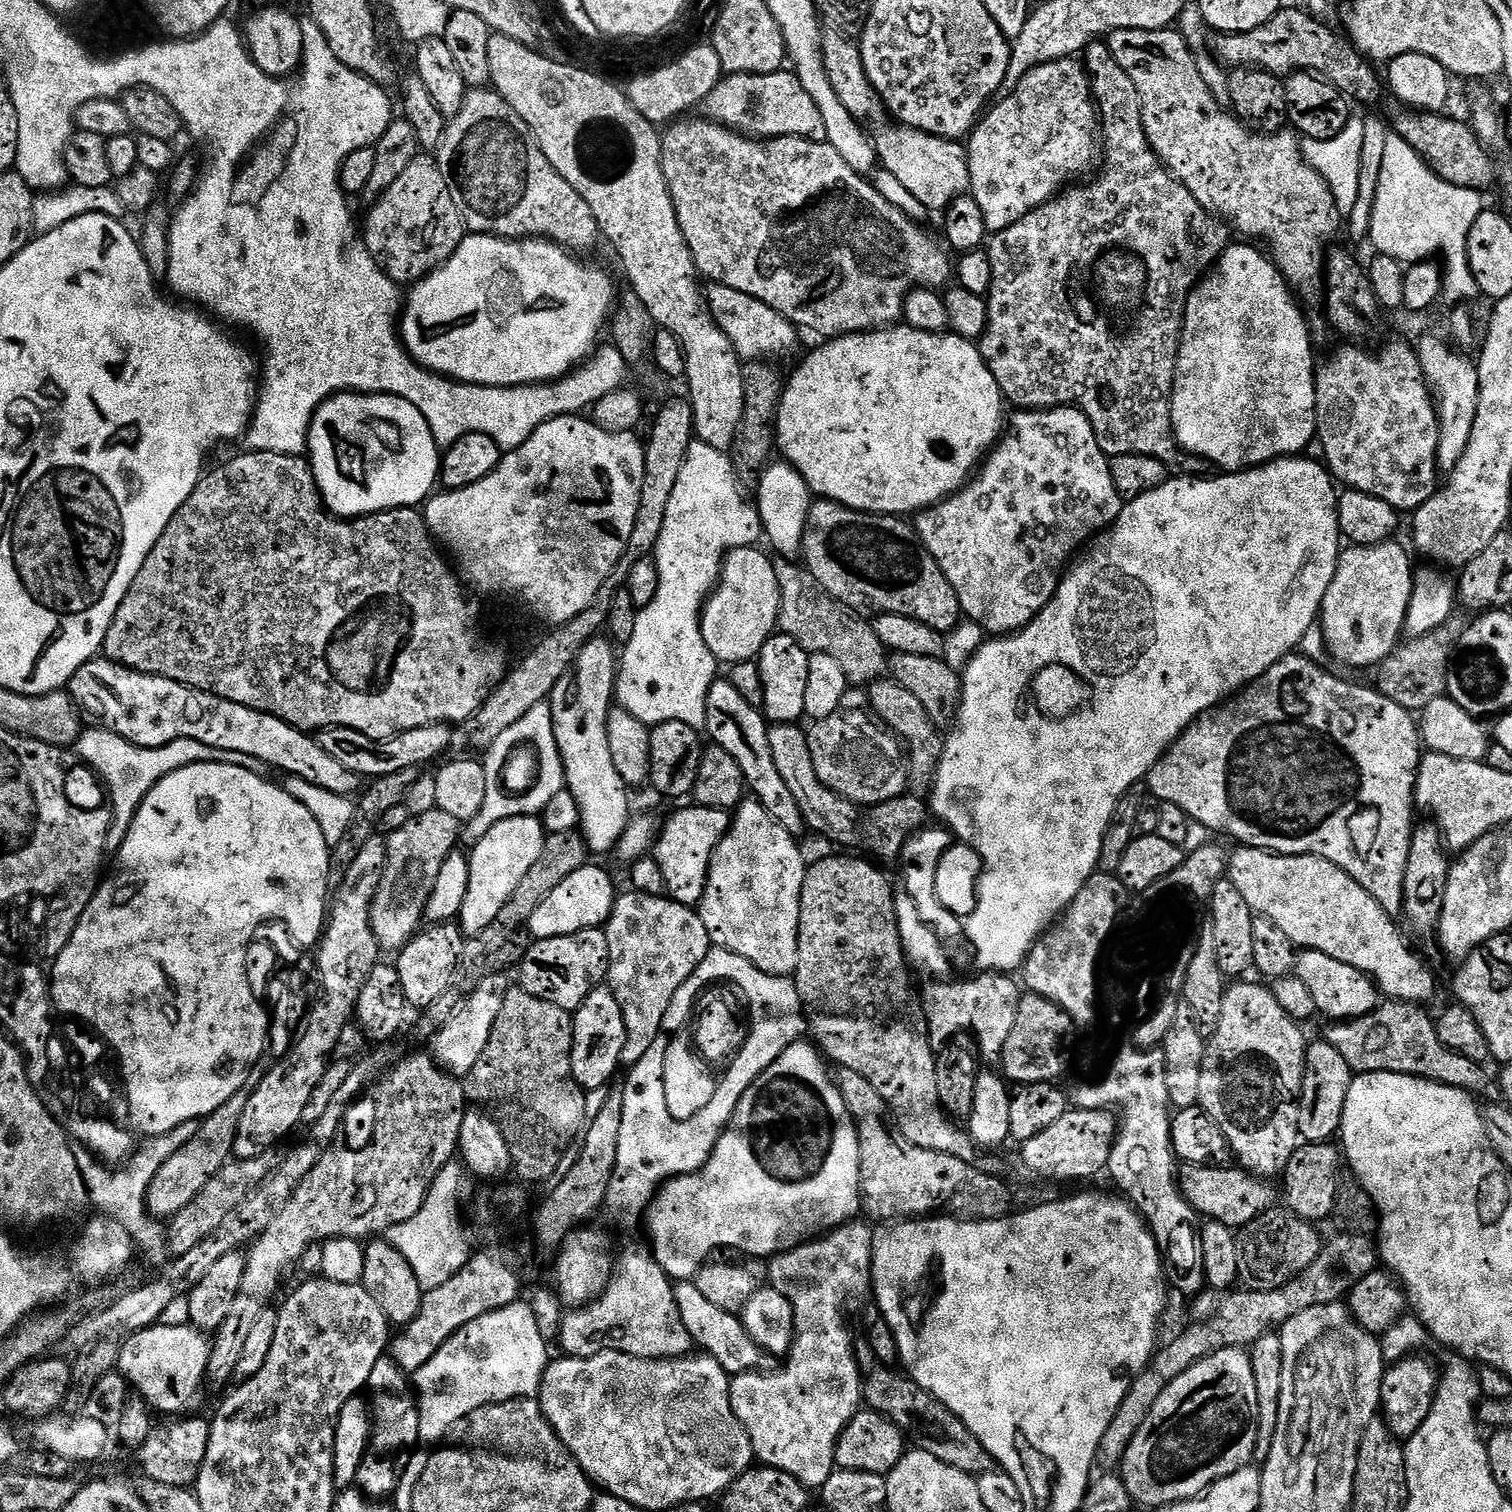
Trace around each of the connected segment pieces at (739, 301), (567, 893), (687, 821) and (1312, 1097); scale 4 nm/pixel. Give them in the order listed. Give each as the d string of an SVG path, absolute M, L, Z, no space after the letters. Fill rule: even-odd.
M709 283L706 288L708 312L718 322L722 334L730 338L734 350L744 362L772 362L775 356L784 356L796 344L798 329L792 321L778 310L766 306L766 302L758 302L758 298L750 298L750 294L742 294L742 290L734 290L734 286Z
M584 865L574 871L565 881L560 882L530 914L526 925L527 931L536 940L554 938L562 934L578 934L578 930L599 928L607 925L612 916L612 908L616 904L618 889L615 888L611 876L600 866Z
M680 808L659 829L654 855L666 880L665 893L680 904L699 905L708 880L708 862L718 842L728 832L730 816L723 808Z
M1327 1039L1311 1041L1306 1050L1304 1085L1300 1091L1300 1117L1298 1130L1301 1141L1310 1144L1323 1144L1331 1141L1339 1133L1342 1114L1346 1106L1346 1094L1350 1094L1353 1071L1346 1066L1346 1058L1328 1044Z

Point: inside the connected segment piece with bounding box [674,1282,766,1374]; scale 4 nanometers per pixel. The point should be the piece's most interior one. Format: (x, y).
(723, 1335)

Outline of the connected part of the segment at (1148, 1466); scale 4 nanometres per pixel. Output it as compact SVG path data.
M1223 1348L1190 1366L1186 1374L1178 1374L1178 1378L1158 1394L1158 1402L1154 1402L1150 1414L1146 1414L1146 1422L1138 1426L1138 1434L1134 1434L1118 1472L1133 1502L1160 1510L1165 1504L1192 1500L1215 1480L1249 1467L1257 1438L1258 1389L1254 1387L1252 1357L1242 1348Z

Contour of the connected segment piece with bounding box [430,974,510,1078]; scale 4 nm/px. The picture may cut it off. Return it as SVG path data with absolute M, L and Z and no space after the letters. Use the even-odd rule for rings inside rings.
M489 974L482 982L478 982L476 989L457 1006L454 1014L450 1014L436 1035L431 1037L430 1055L447 1075L463 1078L470 1074L470 1070L474 1070L474 1062L478 1062L486 1042L490 1042L490 1030L494 1030L498 1010L502 1010L502 1002L510 987L510 981L504 976L507 975Z

